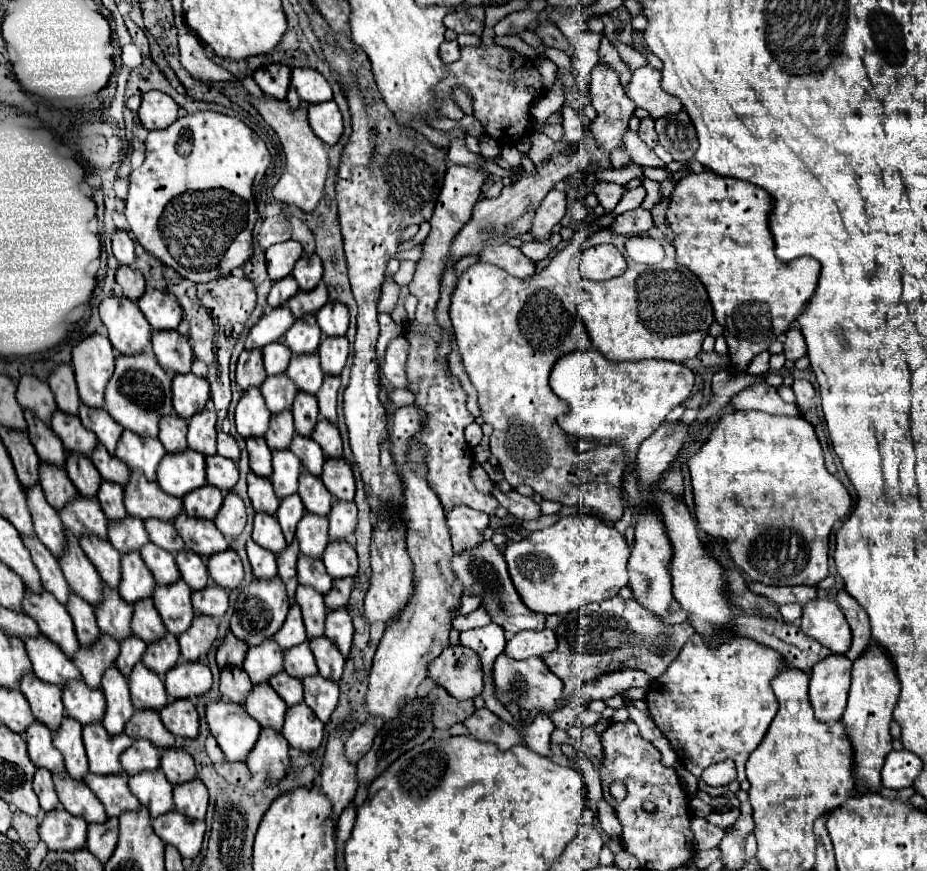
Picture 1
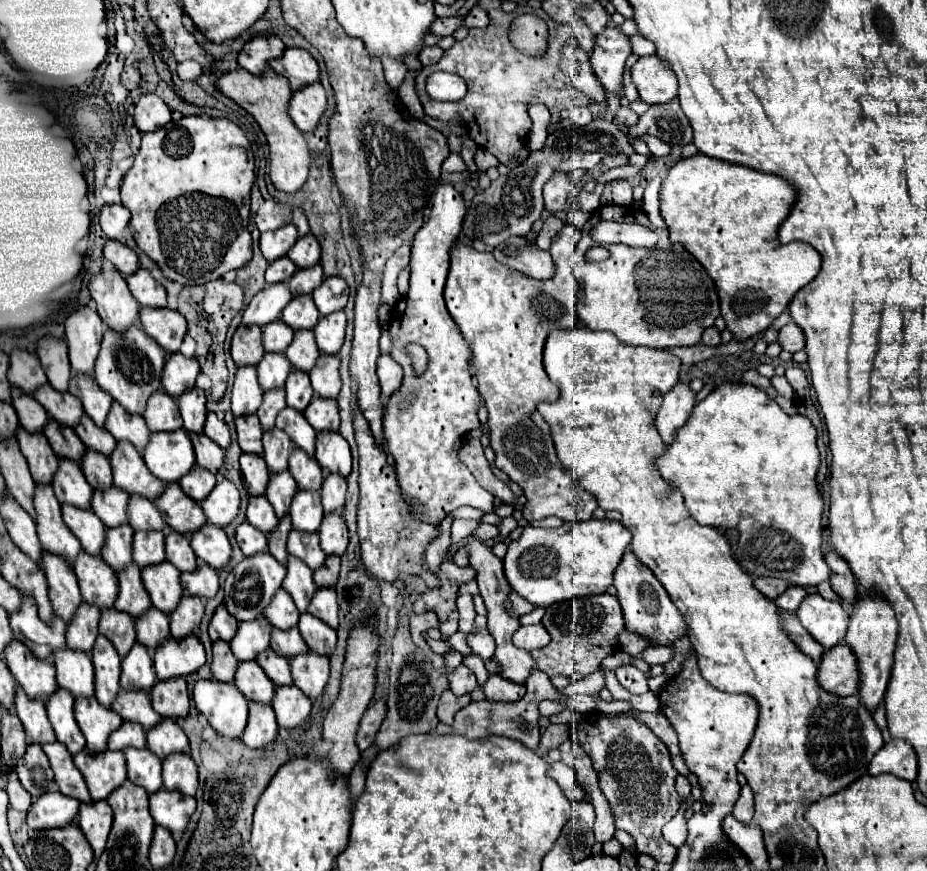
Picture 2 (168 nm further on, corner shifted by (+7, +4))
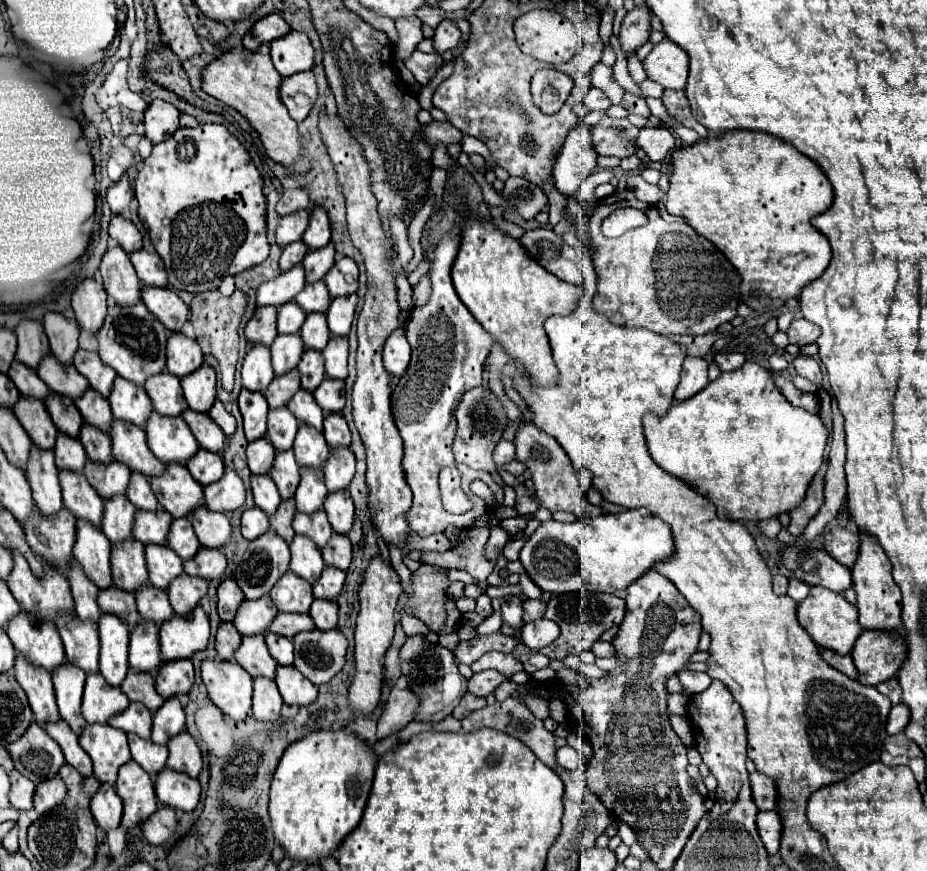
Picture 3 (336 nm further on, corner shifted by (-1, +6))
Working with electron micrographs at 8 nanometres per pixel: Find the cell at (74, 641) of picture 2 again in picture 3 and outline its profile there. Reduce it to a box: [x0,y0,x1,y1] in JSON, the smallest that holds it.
[70,563,102,621]

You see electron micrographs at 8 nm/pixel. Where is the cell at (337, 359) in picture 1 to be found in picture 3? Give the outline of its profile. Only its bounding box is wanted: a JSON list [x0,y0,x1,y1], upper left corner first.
[326,295,358,337]

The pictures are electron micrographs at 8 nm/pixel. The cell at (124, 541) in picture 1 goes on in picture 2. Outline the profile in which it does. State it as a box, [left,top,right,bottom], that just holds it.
[90,485,128,527]

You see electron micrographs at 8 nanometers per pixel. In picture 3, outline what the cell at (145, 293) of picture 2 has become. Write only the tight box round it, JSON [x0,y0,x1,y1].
[130,249,168,287]

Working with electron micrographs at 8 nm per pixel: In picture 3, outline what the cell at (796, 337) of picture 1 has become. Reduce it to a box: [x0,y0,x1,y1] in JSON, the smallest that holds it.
[788,319,820,345]

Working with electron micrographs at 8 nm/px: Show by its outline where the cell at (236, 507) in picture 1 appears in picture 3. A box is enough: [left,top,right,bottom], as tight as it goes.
[204,471,246,513]

